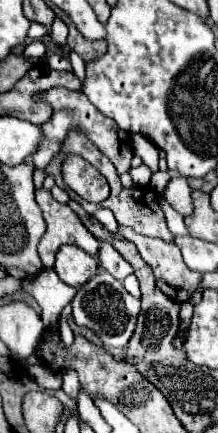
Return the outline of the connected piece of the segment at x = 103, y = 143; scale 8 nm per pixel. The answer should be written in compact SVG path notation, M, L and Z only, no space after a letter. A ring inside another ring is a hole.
M55 87L55 91L49 91L49 93L45 95L45 99L51 101L51 105L53 105L55 111L53 111L53 117L51 117L47 123L41 125L43 139L41 139L41 143L37 145L35 153L31 153L31 159L33 159L33 163L35 163L37 169L43 169L43 167L49 165L49 161L51 161L51 159L57 155L57 151L59 151L59 143L63 143L61 139L67 137L67 131L69 131L71 127L83 127L83 131L87 131L89 139L111 159L111 163L115 165L119 175L129 171L129 159L133 157L129 133L127 133L127 131L121 133L119 125L117 125L113 119L105 117L105 115L89 101L83 91L69 91L69 89ZM113 131L115 131L117 135L111 135ZM121 137L125 137L125 139L123 139L125 143L121 143Z

